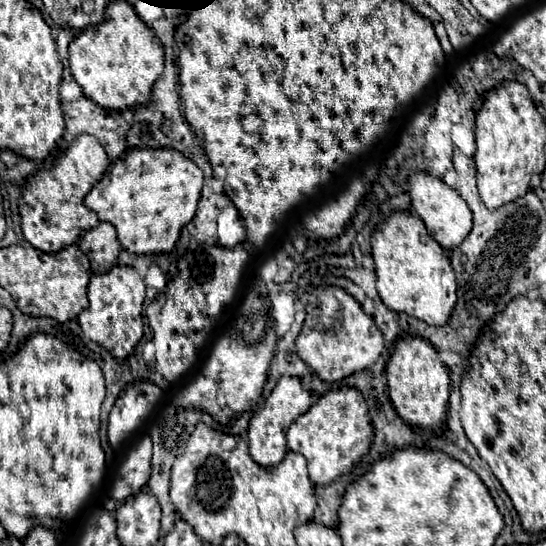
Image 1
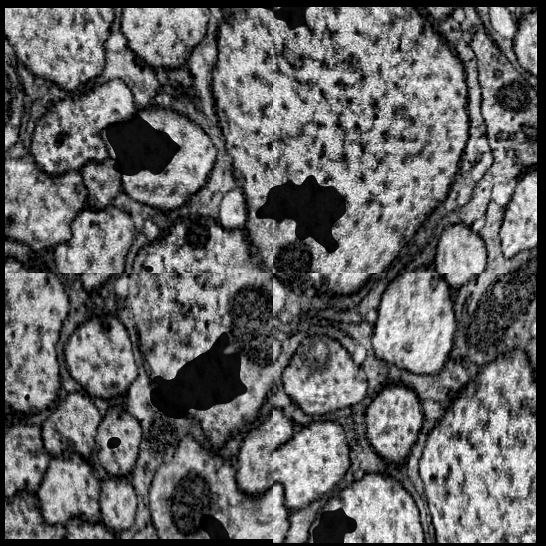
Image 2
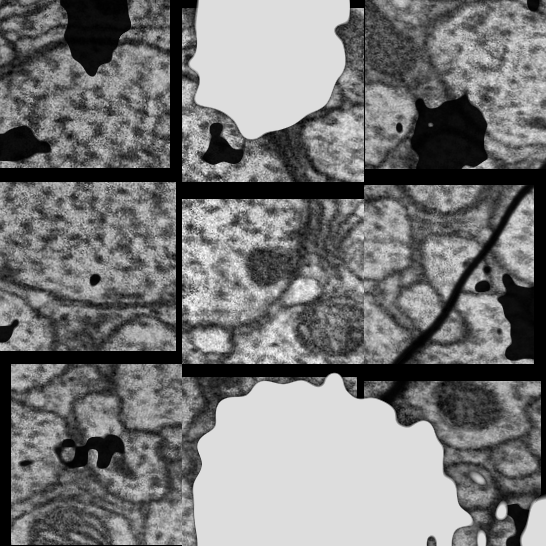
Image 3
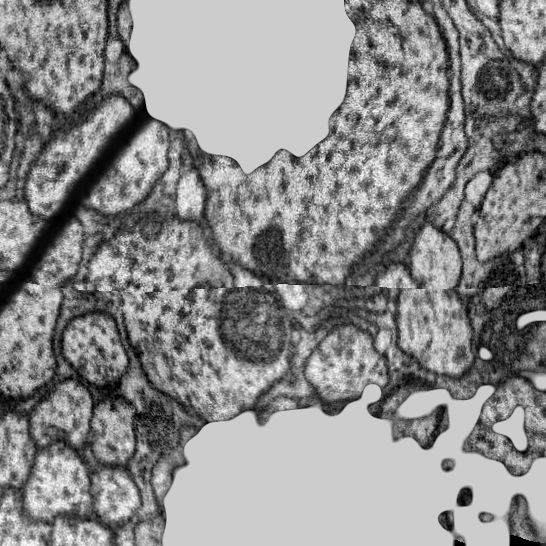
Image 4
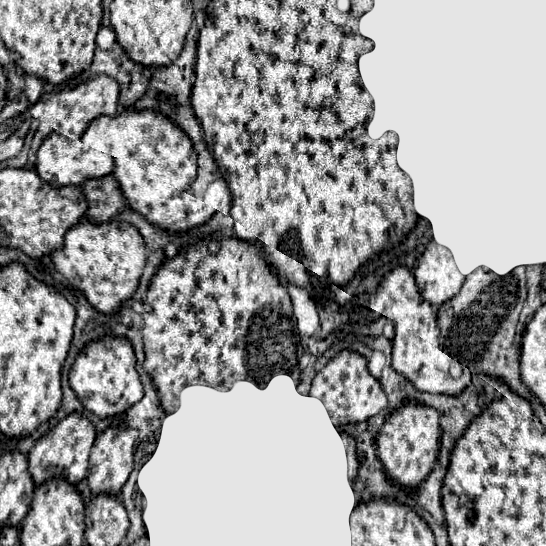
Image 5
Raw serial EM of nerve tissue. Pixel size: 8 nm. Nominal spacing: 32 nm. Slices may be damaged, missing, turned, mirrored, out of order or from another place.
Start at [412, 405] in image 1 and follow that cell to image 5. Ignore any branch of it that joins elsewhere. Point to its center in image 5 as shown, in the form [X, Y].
[408, 443]

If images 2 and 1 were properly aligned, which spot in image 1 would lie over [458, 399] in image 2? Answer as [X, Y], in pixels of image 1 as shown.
[480, 348]

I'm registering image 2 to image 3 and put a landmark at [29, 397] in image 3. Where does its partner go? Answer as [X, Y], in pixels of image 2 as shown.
[116, 37]

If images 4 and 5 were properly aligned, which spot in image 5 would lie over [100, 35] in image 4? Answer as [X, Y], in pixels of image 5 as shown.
[92, 22]

